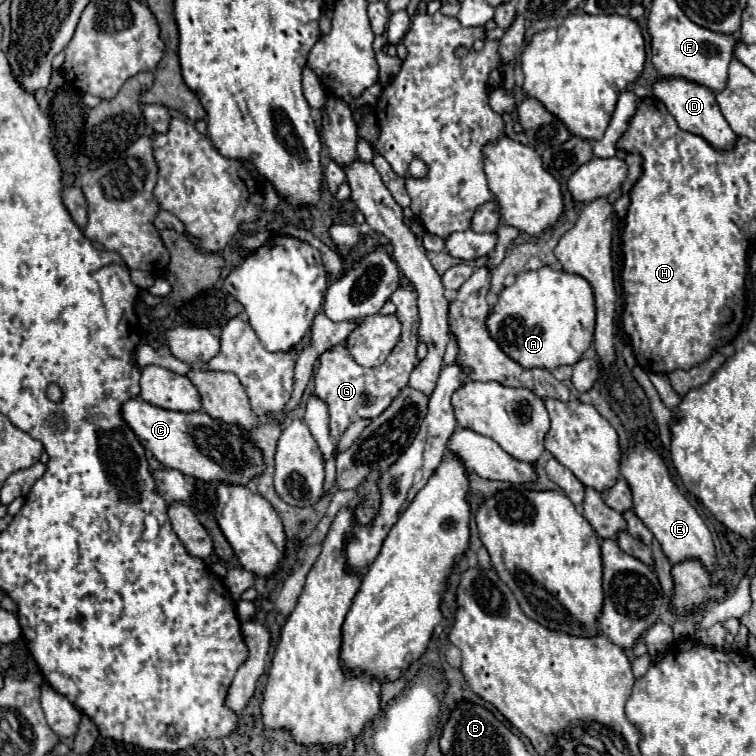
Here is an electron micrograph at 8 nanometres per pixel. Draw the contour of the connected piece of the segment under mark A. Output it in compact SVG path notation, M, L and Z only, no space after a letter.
M550 266L518 274L512 286L502 288L498 302L486 318L486 328L504 354L522 368L546 370L576 364L592 344L594 324L596 310L590 284L582 276L556 272Z

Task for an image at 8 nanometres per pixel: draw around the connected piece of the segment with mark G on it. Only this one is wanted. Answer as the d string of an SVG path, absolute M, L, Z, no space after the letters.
M398 288L390 302L396 306L396 318L402 324L402 334L390 356L384 360L384 364L376 368L364 368L358 362L354 362L352 354L348 352L346 340L336 344L334 348L326 350L320 356L320 366L314 372L314 384L316 384L316 396L326 400L330 408L330 432L334 438L342 436L342 432L356 420L374 420L392 404L392 400L398 396L398 392L408 384L408 376L412 368L416 368L416 346L418 346L418 310L416 310L416 294L412 290Z

